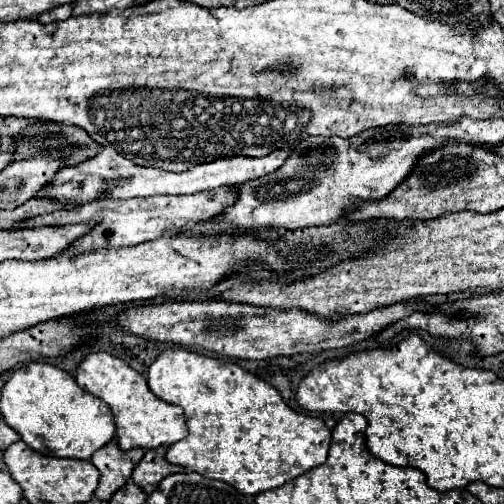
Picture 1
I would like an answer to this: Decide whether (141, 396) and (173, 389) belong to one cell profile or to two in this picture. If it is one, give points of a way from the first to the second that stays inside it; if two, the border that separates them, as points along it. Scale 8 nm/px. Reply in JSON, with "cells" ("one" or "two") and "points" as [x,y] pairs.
{"cells":"two","points":[[144,375],[150,391],[156,397],[160,397],[161,400],[179,405],[183,409],[186,418],[188,436],[167,448]]}

